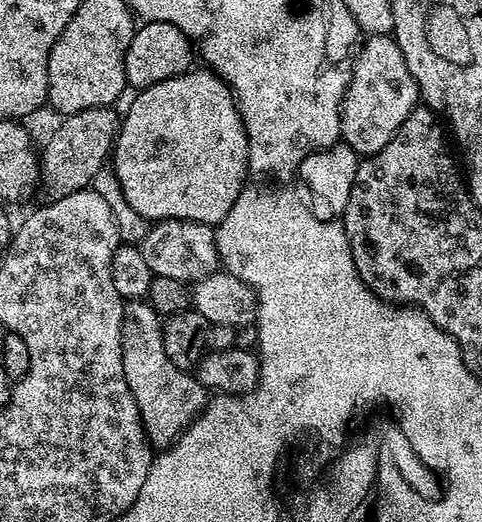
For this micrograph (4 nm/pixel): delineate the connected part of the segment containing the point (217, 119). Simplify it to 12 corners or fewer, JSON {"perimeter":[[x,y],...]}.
{"perimeter":[[207,67],[139,89],[114,175],[147,222],[218,225],[250,176]]}

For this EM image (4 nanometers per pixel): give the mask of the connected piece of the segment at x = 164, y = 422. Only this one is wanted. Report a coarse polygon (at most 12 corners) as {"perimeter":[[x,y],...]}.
{"perimeter":[[125,303],[122,374],[148,442],[176,443],[206,389],[170,362],[162,317]]}

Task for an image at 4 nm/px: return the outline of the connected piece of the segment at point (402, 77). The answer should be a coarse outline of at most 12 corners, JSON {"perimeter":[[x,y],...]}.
{"perimeter":[[391,35],[368,36],[340,107],[343,143],[378,154],[420,91]]}

